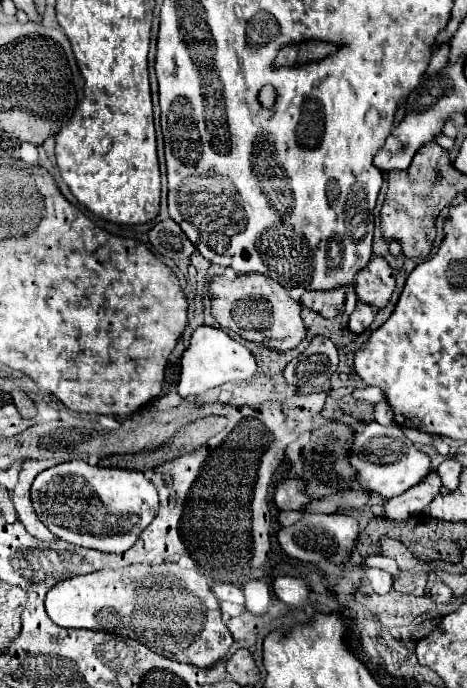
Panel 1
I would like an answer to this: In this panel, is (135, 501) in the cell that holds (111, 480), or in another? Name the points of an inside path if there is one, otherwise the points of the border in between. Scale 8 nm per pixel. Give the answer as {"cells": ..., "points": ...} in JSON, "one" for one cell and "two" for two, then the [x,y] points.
{"cells":"one","points":[[125,489]]}

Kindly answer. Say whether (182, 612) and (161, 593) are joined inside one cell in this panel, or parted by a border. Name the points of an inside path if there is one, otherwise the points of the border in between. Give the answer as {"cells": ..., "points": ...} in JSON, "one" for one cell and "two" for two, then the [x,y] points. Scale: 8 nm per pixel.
{"cells":"one","points":[[170,599]]}

